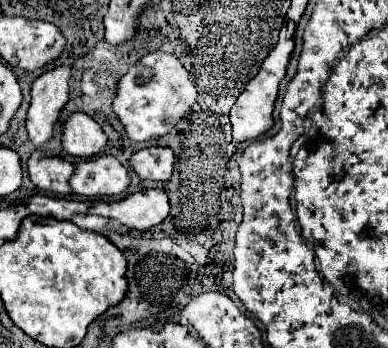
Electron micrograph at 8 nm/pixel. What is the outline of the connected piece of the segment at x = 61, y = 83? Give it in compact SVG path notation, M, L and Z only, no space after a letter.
M59 65L41 73L31 85L31 105L25 119L25 129L35 147L41 147L53 137L53 127L59 111L69 101L69 67Z

